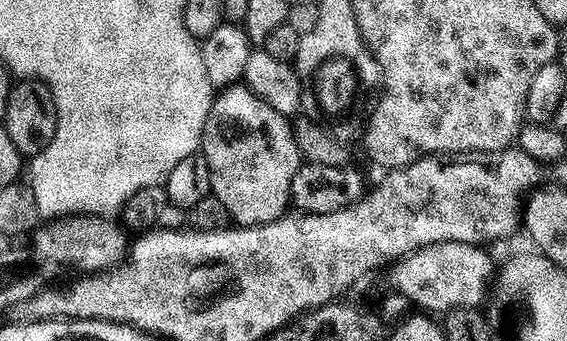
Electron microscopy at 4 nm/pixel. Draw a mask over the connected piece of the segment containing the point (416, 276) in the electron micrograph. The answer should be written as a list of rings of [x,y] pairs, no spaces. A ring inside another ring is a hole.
[[[439,242],[424,246],[391,267],[391,289],[406,296],[413,307],[424,312],[447,312],[457,310],[459,306],[479,307],[494,278],[492,258],[484,250],[487,249],[483,245],[465,242]]]

